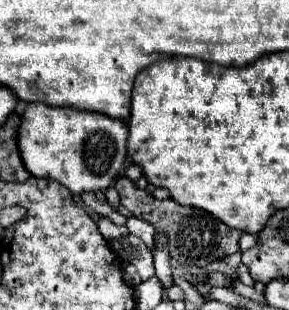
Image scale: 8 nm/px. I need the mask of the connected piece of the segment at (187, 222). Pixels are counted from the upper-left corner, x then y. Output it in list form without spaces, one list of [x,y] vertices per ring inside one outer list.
[[[120,176],[114,184],[114,188],[120,194],[120,204],[126,206],[136,218],[142,218],[146,222],[150,222],[156,228],[156,236],[166,236],[168,238],[168,254],[174,260],[180,260],[182,266],[192,266],[192,268],[204,268],[212,262],[212,254],[214,252],[222,252],[222,254],[234,254],[238,252],[238,240],[242,236],[242,232],[228,228],[226,224],[222,224],[220,220],[212,218],[208,212],[200,210],[200,208],[190,208],[190,206],[182,206],[178,202],[174,202],[172,198],[168,200],[156,200],[152,194],[148,194],[146,190],[138,188],[130,178]]]

